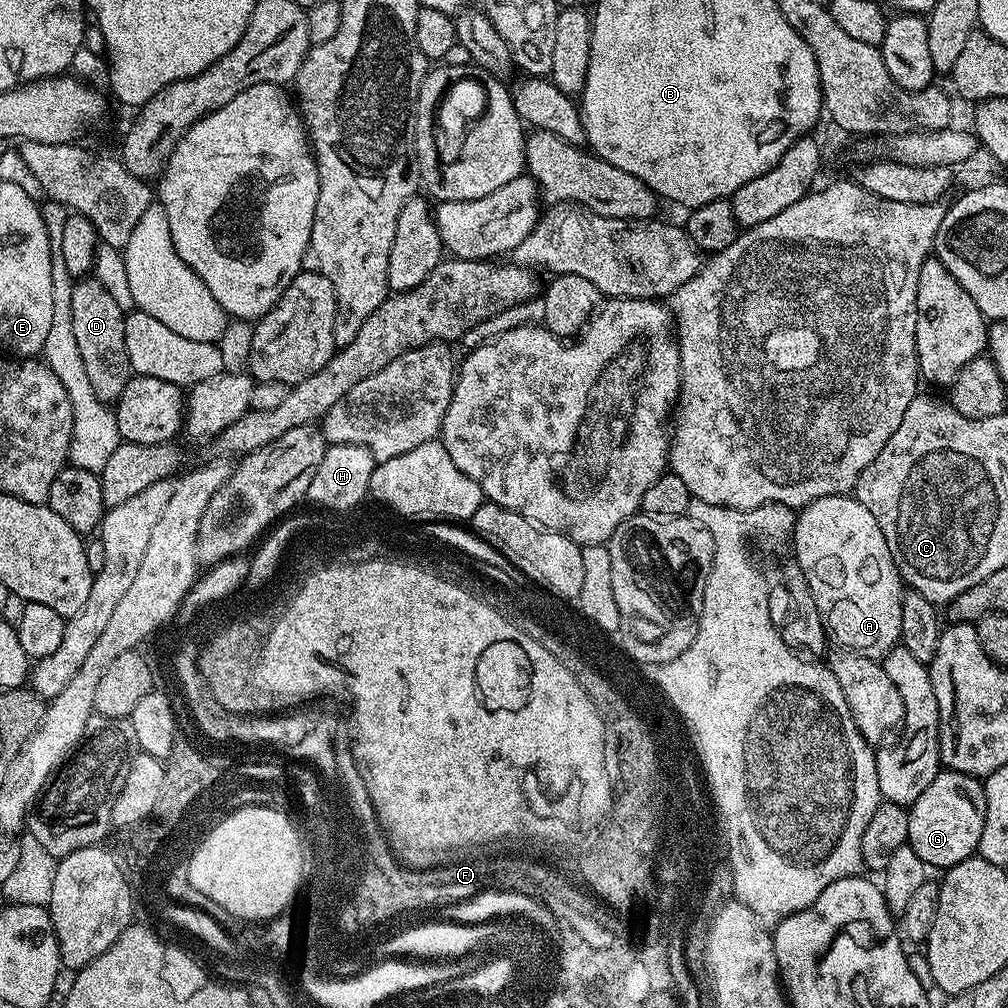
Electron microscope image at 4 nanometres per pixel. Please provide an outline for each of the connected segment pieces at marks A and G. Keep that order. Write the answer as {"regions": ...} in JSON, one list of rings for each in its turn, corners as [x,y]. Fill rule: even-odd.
{"regions":[[[[852,494],[818,498],[799,509],[790,543],[796,547],[795,563],[799,564],[810,582],[810,590],[829,637],[837,640],[841,649],[883,661],[884,655],[900,644],[902,598],[906,585],[890,554],[890,546],[886,546],[886,534],[882,534],[878,522],[874,522],[874,514],[870,514],[870,510],[866,510],[866,506],[862,506],[862,502],[858,502]]],[[[942,770],[934,778],[934,782],[930,786],[926,786],[926,790],[922,790],[922,794],[918,794],[918,798],[908,808],[908,842],[907,845],[912,847],[914,852],[929,869],[940,868],[939,870],[947,870],[955,866],[958,862],[962,862],[966,858],[977,855],[976,847],[982,838],[982,828],[986,826],[986,794],[984,793],[983,783],[977,777],[970,774],[962,774],[961,772],[949,772]]]]}

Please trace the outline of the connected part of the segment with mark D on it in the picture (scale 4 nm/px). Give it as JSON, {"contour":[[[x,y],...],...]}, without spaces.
{"contour":[[[95,278],[75,281],[70,303],[74,339],[82,356],[82,366],[86,366],[86,378],[94,394],[98,394],[98,398],[105,402],[115,402],[122,390],[126,390],[126,382],[134,375],[126,354],[125,315],[126,312],[114,302],[113,295]]]}

